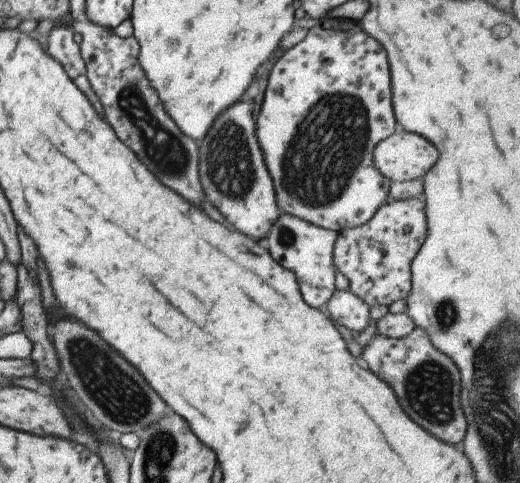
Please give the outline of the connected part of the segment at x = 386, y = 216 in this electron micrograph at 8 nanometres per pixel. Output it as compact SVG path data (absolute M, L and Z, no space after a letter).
M418 198L388 200L366 224L338 233L333 263L337 272L342 272L348 279L349 290L354 292L354 296L362 298L369 307L389 307L393 302L410 296L411 264L424 242L424 236L424 202Z

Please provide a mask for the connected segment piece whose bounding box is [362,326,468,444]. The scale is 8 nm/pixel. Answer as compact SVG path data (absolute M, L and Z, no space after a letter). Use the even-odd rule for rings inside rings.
M415 326L404 338L386 338L376 333L363 348L362 356L368 368L372 372L376 370L376 374L394 388L400 406L412 420L448 444L464 440L468 424L460 406L460 372L452 360L432 344L422 328Z

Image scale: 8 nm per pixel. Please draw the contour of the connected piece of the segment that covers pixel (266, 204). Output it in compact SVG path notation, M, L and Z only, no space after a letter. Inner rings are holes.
M240 102L228 108L224 116L198 142L199 176L206 198L216 204L218 212L240 232L263 238L280 214L275 186L265 165L262 148L254 128L254 104Z

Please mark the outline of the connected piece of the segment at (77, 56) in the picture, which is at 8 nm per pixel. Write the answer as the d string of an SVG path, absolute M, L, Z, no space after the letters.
M58 26L58 28L52 28L48 35L48 54L52 54L66 68L68 76L72 76L76 86L88 96L88 100L92 100L96 110L102 112L100 102L96 100L96 94L92 92L92 88L88 84L87 68L82 58L81 47L73 39L73 29Z

